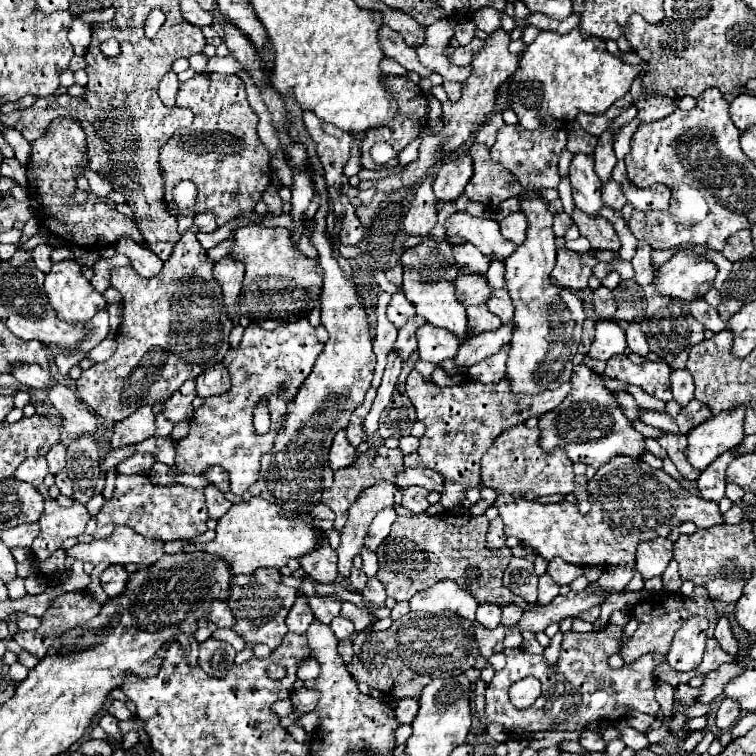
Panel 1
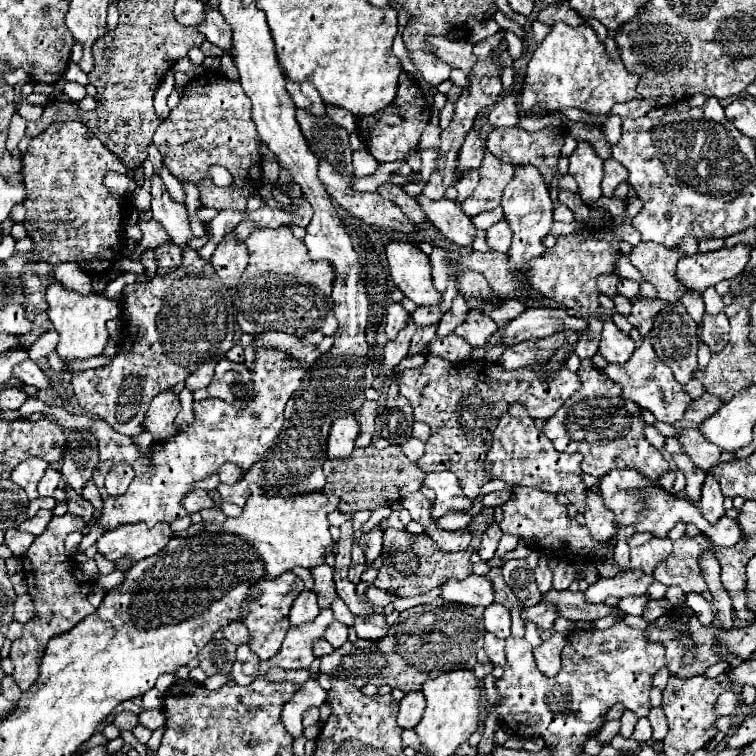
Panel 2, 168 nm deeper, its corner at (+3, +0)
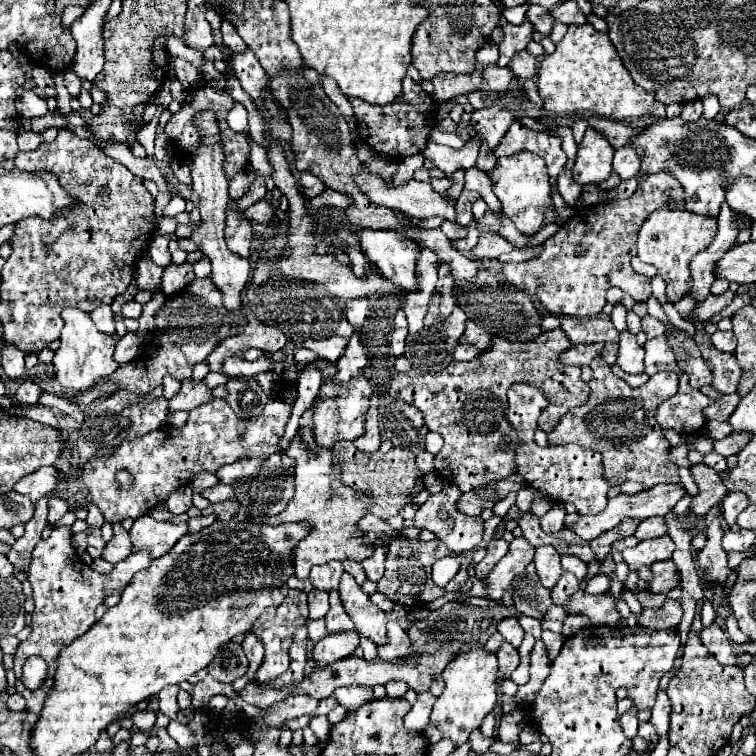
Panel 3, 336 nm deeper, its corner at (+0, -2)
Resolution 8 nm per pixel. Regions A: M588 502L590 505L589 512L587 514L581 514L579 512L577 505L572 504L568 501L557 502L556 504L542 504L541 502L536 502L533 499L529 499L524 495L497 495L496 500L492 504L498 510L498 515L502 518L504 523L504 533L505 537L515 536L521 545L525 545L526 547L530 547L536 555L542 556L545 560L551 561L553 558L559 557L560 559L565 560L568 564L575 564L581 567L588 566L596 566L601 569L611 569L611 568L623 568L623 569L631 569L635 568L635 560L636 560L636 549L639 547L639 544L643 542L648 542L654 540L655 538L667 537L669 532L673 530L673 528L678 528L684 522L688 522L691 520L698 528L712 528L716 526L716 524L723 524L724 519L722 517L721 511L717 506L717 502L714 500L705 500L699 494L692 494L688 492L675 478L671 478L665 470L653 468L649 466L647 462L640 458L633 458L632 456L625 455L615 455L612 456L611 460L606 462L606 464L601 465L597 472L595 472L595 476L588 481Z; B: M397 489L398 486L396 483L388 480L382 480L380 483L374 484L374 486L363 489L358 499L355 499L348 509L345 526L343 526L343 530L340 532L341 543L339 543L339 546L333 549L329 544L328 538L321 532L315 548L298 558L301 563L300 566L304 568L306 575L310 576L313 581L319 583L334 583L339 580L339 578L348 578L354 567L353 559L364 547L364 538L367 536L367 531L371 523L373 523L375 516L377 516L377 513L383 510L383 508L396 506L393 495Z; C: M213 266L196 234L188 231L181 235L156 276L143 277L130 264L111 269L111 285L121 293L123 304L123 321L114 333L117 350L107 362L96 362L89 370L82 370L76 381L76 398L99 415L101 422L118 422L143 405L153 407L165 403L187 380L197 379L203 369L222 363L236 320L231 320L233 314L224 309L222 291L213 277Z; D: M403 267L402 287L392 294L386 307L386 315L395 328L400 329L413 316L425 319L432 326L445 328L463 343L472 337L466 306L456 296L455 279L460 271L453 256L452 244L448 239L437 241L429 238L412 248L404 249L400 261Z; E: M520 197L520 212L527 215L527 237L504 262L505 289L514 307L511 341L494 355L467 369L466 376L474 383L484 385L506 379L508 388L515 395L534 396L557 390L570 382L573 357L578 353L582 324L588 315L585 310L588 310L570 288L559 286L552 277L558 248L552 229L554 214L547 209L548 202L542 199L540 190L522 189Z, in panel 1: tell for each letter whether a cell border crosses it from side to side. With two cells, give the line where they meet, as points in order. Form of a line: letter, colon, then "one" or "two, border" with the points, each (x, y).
A: one
B: two, border (336, 549), (336, 567), (339, 577)
C: one
D: two, border (402, 287), (401, 290), (415, 308), (416, 315)
E: two, border (509, 344), (505, 371), (503, 373), (504, 378)

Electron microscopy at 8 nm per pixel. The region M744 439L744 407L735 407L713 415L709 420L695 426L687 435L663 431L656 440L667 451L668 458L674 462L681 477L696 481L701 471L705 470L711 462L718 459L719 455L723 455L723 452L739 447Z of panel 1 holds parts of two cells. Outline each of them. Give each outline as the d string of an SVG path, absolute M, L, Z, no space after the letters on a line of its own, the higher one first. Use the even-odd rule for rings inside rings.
M744 407L721 411L689 431L684 456L696 471L703 471L723 452L736 449L745 439Z
M663 431L663 434L656 440L667 451L668 458L674 462L683 479L696 481L699 478L701 471L696 471L696 468L692 468L684 456L684 448L688 443L686 435Z

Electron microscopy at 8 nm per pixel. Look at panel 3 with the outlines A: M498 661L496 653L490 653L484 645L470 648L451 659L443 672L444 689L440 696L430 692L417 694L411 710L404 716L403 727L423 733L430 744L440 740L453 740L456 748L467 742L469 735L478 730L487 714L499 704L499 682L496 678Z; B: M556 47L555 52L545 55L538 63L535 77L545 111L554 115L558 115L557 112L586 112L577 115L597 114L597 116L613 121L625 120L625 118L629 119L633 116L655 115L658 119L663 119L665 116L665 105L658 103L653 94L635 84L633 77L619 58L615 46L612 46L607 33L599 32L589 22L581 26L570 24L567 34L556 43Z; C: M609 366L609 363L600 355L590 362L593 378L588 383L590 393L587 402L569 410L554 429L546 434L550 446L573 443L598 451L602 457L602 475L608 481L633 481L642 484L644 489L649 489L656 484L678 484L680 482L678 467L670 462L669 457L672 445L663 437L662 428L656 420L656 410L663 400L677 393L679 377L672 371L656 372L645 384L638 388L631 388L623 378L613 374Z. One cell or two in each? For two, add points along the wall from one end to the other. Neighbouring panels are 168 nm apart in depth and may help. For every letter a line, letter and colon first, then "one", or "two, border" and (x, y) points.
A: two, border (436, 697), (428, 722), (422, 729), (423, 732)
B: one
C: one

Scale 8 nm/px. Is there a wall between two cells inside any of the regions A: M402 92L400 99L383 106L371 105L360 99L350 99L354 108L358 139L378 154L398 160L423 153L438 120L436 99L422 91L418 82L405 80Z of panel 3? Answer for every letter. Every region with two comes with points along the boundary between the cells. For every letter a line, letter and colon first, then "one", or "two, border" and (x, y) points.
A: one

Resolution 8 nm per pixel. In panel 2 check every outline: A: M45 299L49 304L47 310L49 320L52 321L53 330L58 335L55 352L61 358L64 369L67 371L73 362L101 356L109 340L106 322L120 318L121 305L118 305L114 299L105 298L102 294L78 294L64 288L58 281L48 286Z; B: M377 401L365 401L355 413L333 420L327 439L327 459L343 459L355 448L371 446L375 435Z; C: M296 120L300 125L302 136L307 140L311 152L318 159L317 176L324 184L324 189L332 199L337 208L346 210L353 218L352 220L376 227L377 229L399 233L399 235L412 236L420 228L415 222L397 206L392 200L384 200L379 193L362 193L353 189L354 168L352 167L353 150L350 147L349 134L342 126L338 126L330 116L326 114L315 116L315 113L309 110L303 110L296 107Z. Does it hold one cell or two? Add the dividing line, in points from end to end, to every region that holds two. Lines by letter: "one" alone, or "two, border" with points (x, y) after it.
A: one
B: two, border (355, 413), (354, 417), (359, 426), (359, 433), (354, 441), (355, 447)
C: one

